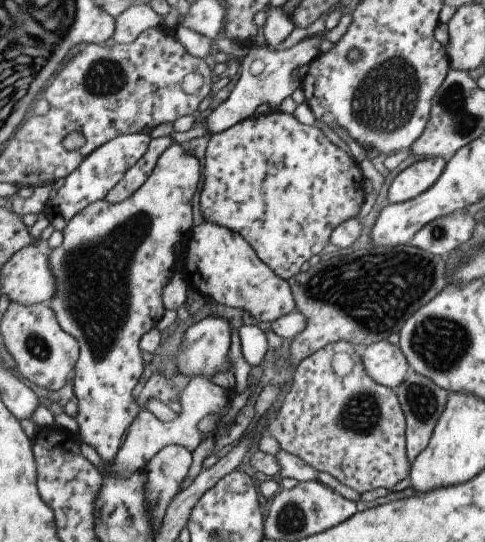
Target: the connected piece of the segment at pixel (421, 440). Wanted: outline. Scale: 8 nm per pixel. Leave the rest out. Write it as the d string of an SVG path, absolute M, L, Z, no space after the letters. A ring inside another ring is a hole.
M410 368L406 371L403 381L394 388L394 391L400 405L400 410L402 410L405 418L405 455L411 465L411 462L428 444L434 425L442 414L447 392L436 386L429 378L416 374Z

